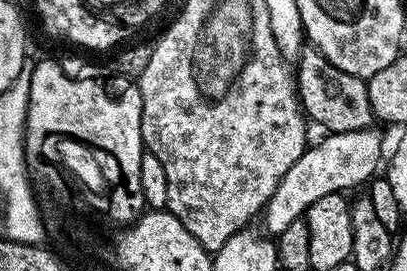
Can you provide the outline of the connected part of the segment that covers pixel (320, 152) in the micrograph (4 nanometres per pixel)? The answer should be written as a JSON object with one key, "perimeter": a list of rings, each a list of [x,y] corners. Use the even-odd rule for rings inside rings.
{"perimeter":[[[359,129],[351,133],[329,133],[324,137],[326,139],[319,140],[314,147],[313,144],[306,146],[304,153],[299,157],[299,161],[295,161],[295,165],[291,165],[291,169],[287,169],[283,181],[279,181],[275,193],[266,203],[263,212],[266,227],[264,230],[270,236],[281,235],[283,229],[287,229],[287,225],[291,225],[291,221],[302,218],[306,209],[311,205],[315,205],[315,201],[319,201],[319,197],[349,193],[352,187],[357,187],[360,183],[362,185],[368,184],[378,174],[377,166],[380,163],[382,166],[383,155],[381,159],[381,135],[377,132],[377,129]]]}

